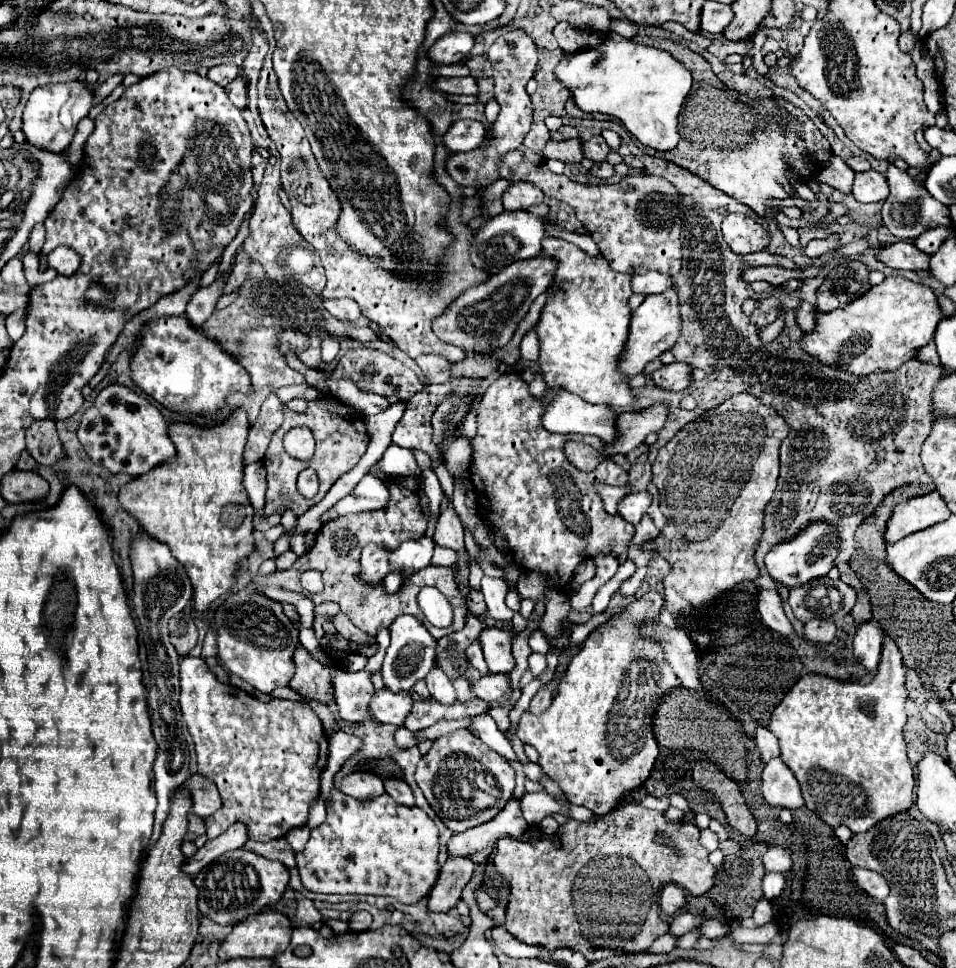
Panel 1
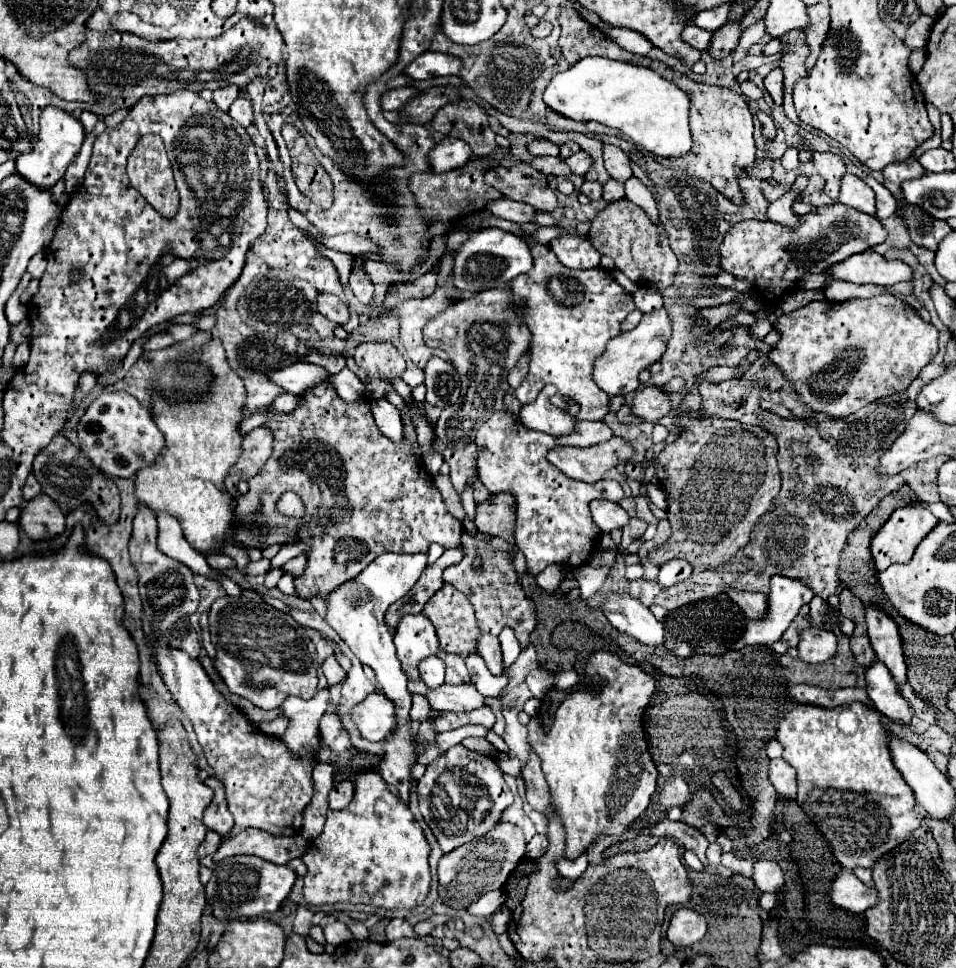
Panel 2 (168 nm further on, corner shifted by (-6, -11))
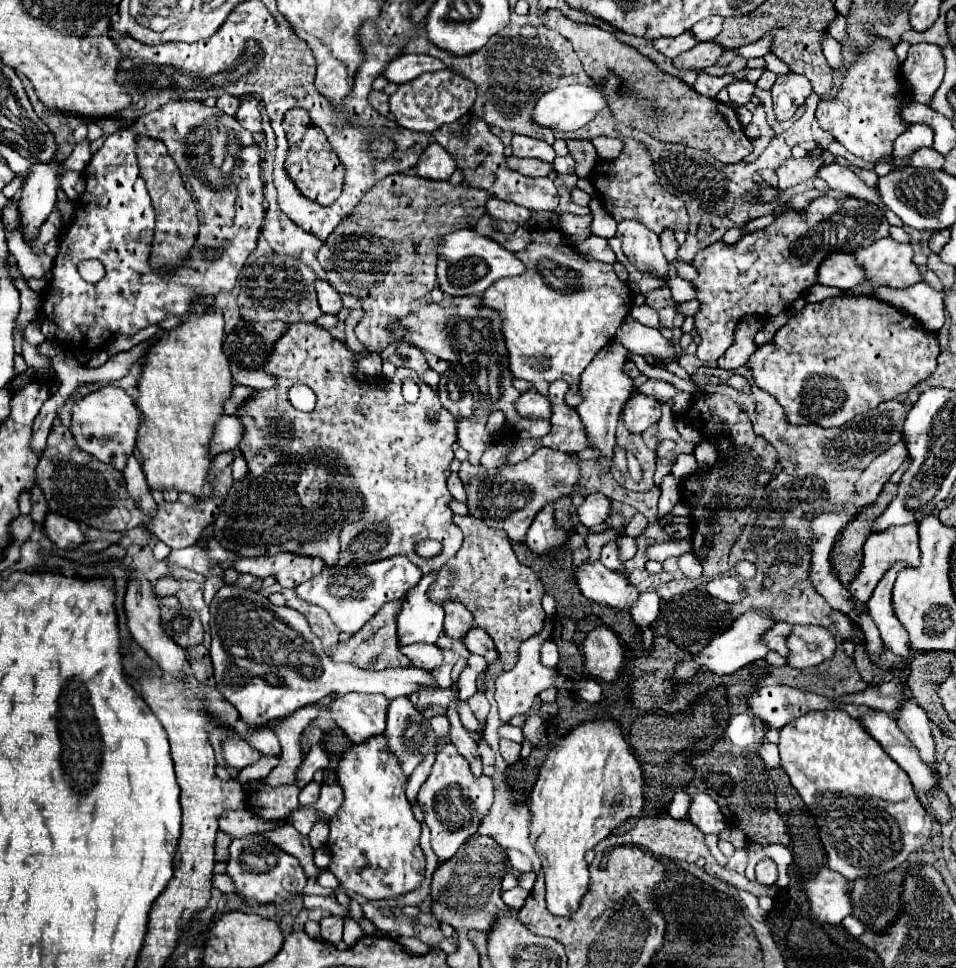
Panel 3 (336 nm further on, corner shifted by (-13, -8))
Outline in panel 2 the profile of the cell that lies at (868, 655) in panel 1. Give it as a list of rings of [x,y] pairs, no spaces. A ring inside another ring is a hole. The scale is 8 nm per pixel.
[[[878,659],[866,669],[866,691],[876,709],[884,713],[892,721],[908,723],[912,713],[906,699],[898,693],[896,681],[890,675],[888,667],[884,667]]]

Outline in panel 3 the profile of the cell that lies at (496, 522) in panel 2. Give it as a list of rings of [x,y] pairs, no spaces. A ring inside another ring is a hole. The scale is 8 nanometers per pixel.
[[[541,448],[523,462],[491,470],[485,470],[483,466],[473,466],[465,460],[461,462],[459,478],[467,490],[465,504],[469,508],[469,514],[473,518],[483,520],[483,524],[487,526],[503,528],[513,542],[523,542],[537,512],[561,496],[572,497],[572,502],[576,505],[576,513],[571,516],[575,533],[581,534],[585,539],[591,534],[589,528],[579,522],[577,514],[577,508],[583,503],[584,498],[573,490],[575,482],[579,480],[579,468],[575,456],[551,448]]]

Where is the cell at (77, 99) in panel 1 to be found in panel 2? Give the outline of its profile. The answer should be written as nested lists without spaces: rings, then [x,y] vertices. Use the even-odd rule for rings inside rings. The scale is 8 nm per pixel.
[[[48,105],[40,115],[40,133],[32,145],[32,151],[16,157],[16,171],[38,187],[52,187],[60,177],[64,177],[68,165],[76,159],[84,137],[84,125],[72,113]]]

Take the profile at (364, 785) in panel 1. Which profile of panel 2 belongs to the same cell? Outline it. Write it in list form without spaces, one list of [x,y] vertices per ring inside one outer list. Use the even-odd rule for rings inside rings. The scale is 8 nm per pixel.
[[[352,781],[336,783],[328,795],[330,809],[344,809],[352,801],[352,797],[354,797],[354,783]]]

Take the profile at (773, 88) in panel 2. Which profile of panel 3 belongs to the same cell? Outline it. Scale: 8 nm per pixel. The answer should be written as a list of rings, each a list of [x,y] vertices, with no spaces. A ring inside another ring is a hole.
[[[793,72],[779,76],[771,90],[777,122],[789,120],[797,112],[797,108],[805,104],[809,94],[811,94],[811,84],[805,76]]]

